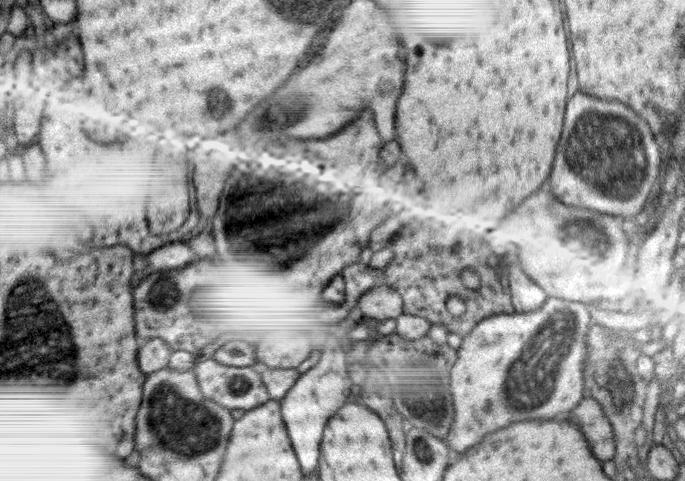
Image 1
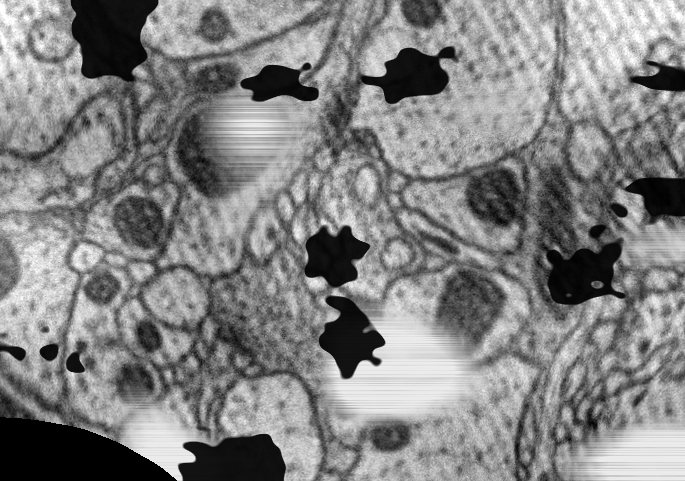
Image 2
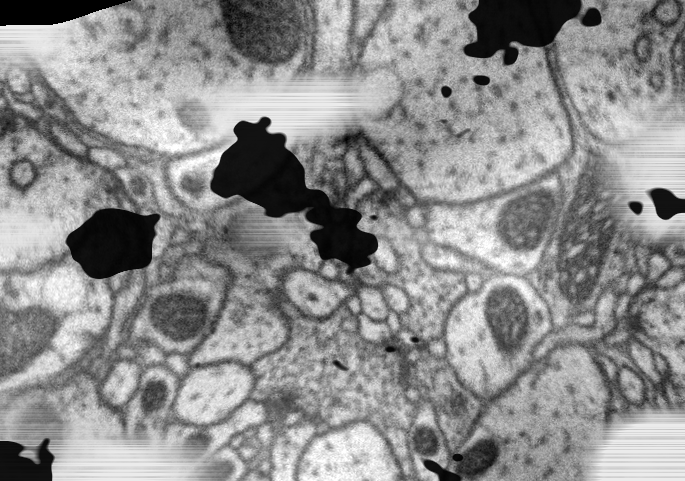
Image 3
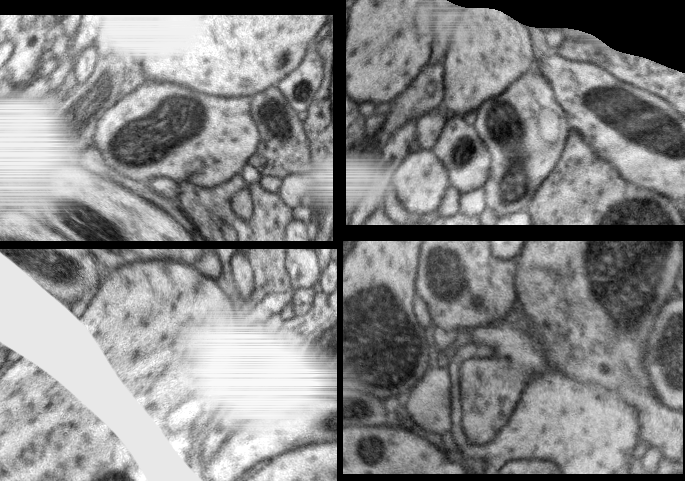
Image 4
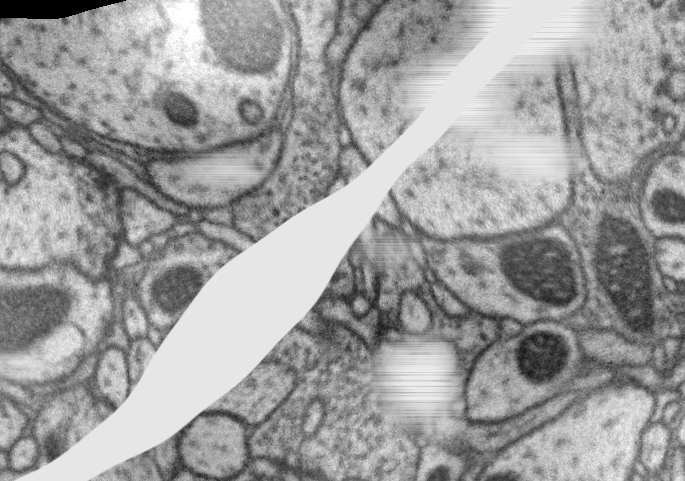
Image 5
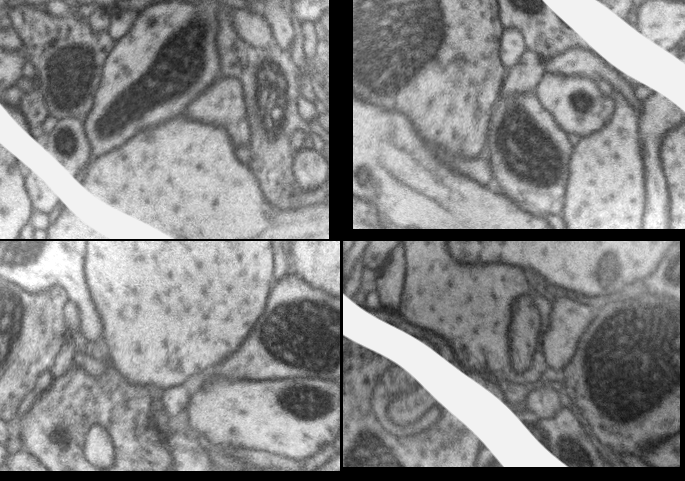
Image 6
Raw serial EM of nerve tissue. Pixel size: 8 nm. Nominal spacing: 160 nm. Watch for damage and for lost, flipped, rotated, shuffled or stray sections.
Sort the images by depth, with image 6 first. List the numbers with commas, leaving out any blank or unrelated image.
6, 1, 4, 2, 3, 5

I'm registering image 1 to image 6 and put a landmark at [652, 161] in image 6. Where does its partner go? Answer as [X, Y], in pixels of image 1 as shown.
[308, 437]

